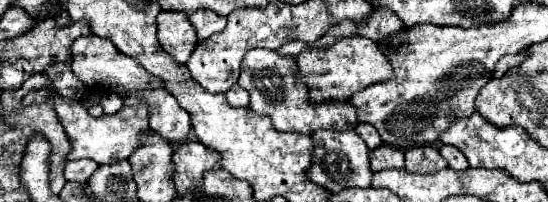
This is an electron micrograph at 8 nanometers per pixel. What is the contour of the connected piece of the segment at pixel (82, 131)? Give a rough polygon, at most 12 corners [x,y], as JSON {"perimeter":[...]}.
{"perimeter":[[57,94],[69,160],[115,164],[149,130],[145,104],[93,118]]}

